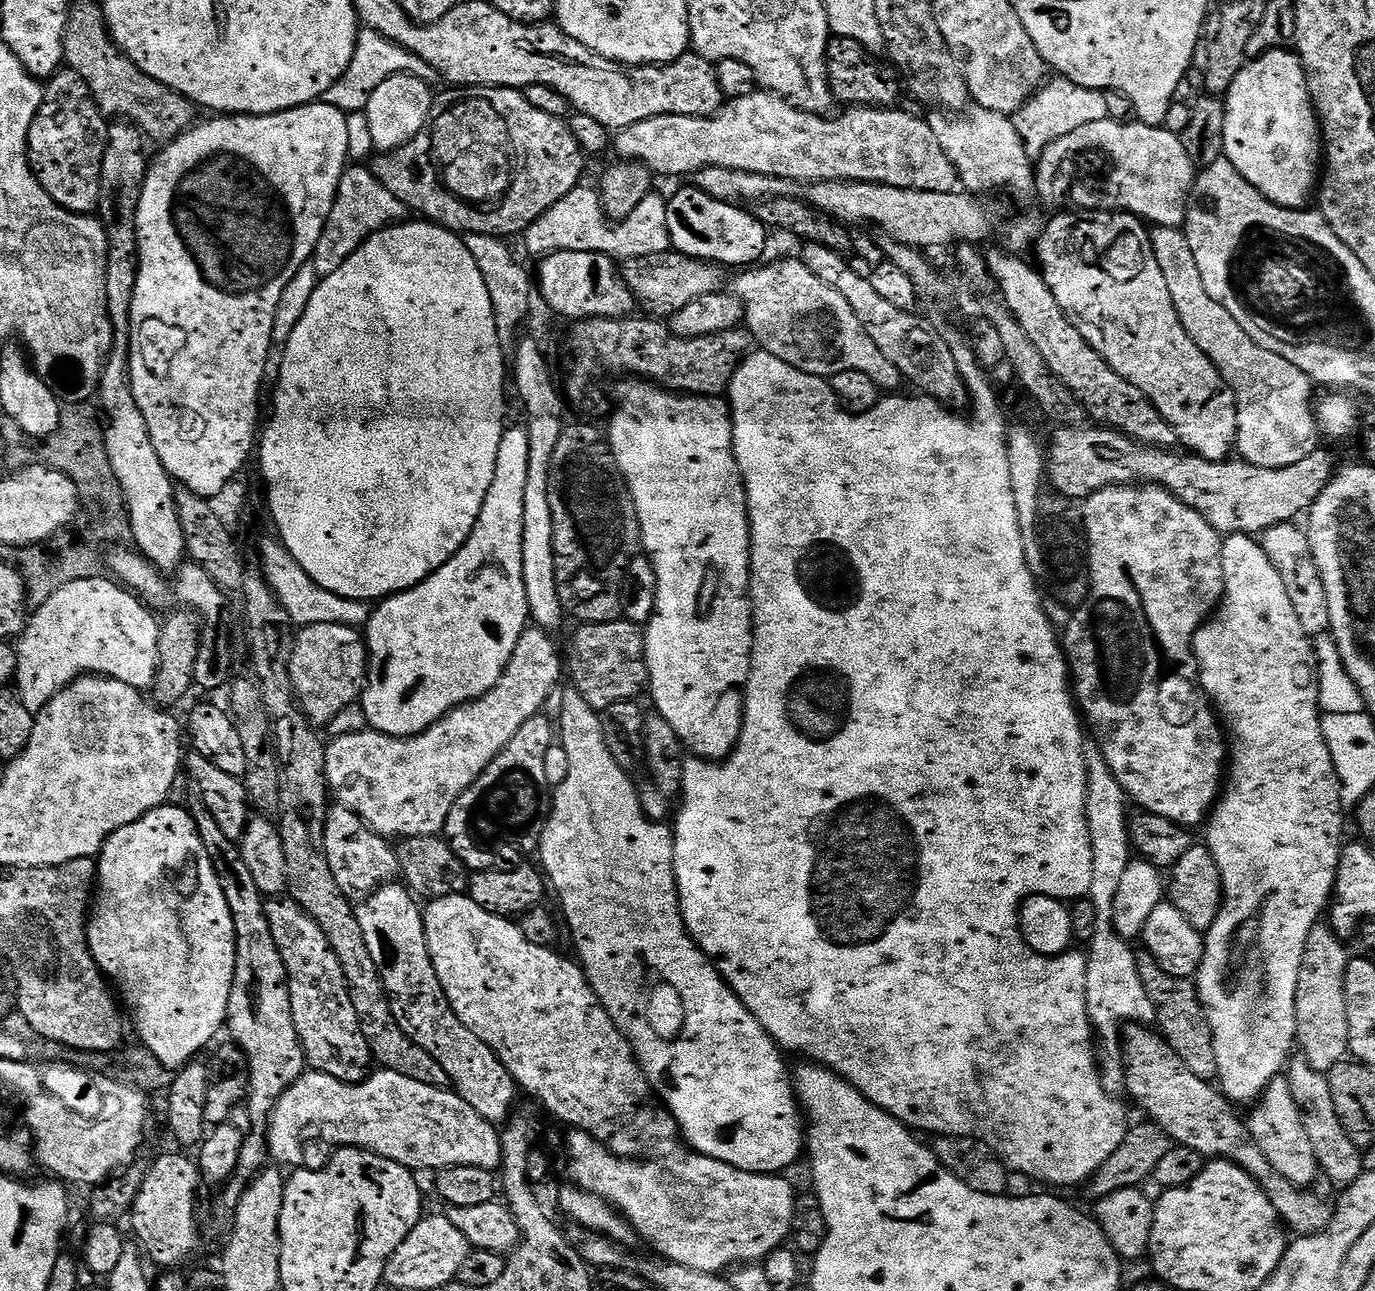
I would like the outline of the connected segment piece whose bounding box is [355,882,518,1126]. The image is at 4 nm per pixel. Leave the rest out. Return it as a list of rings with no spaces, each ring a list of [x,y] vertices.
[[[389,882],[380,885],[363,902],[357,903],[355,910],[358,926],[362,926],[362,938],[366,938],[366,950],[370,950],[374,966],[378,966],[380,980],[388,994],[388,1005],[398,1026],[402,1026],[404,1033],[415,1044],[422,1046],[422,1050],[426,1050],[426,1054],[430,1054],[430,1058],[434,1058],[434,1062],[438,1062],[442,1070],[446,1070],[456,1095],[470,1102],[470,1106],[474,1106],[474,1110],[478,1110],[478,1114],[482,1114],[482,1118],[486,1118],[491,1124],[503,1125],[517,1103],[515,1100],[518,1085],[506,1070],[506,1066],[502,1066],[494,1050],[490,1050],[490,1046],[486,1046],[486,1042],[482,1042],[478,1034],[471,1032],[460,1021],[458,1014],[454,1014],[442,990],[442,982],[438,982],[438,974],[434,974],[434,962],[430,958],[430,950],[424,937],[424,914],[417,897],[403,883]]]

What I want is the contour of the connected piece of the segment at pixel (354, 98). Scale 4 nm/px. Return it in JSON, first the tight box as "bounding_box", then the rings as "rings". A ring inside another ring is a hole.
{"bounding_box":[322,27,437,114],"rings":[[[361,27],[356,33],[356,45],[350,58],[350,66],[346,66],[342,78],[338,78],[338,82],[334,82],[334,86],[326,90],[322,100],[328,103],[330,108],[337,108],[346,114],[363,112],[370,102],[370,94],[374,94],[374,90],[378,90],[378,86],[382,86],[386,78],[395,76],[413,76],[429,82],[437,79],[436,72],[426,62],[422,62],[418,54],[398,46],[393,40],[374,30]]]}

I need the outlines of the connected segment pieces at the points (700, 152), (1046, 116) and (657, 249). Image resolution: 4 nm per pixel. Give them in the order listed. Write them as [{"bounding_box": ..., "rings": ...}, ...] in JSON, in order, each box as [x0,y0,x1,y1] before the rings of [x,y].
[{"bounding_box":[614,90,957,192],"rings":[[[758,90],[746,98],[728,100],[724,107],[718,109],[712,116],[679,116],[678,114],[662,114],[658,118],[646,118],[642,122],[634,122],[634,126],[626,126],[619,129],[614,136],[614,150],[621,161],[639,162],[647,166],[657,177],[660,176],[688,176],[691,177],[704,168],[729,168],[730,170],[742,170],[750,174],[766,174],[774,178],[786,178],[787,180],[799,180],[802,184],[813,184],[814,182],[830,182],[831,180],[861,180],[867,184],[885,184],[895,188],[909,188],[910,190],[922,190],[923,192],[950,192],[957,187],[956,171],[946,158],[946,150],[938,146],[938,138],[934,138],[934,130],[930,130],[927,119],[911,116],[908,112],[892,112],[888,106],[852,106],[841,116],[837,114],[821,114],[818,112],[807,112],[797,108],[795,104],[775,92]]]},{"bounding_box":[1012,78,1108,158],"rings":[[[1063,78],[1052,79],[1041,86],[1012,116],[1014,126],[1018,130],[1018,138],[1022,138],[1022,146],[1026,146],[1028,155],[1033,158],[1040,157],[1046,146],[1050,146],[1050,142],[1058,142],[1058,138],[1066,138],[1066,134],[1079,130],[1090,122],[1108,119],[1103,91],[1078,86]]]},{"bounding_box":[522,190,672,258],"rings":[[[577,190],[567,200],[558,202],[542,218],[538,218],[523,233],[522,240],[536,258],[543,258],[552,252],[564,252],[567,248],[580,248],[580,235],[584,235],[583,247],[590,252],[604,252],[613,258],[662,254],[672,248],[670,230],[666,226],[667,199],[653,194],[642,198],[638,210],[625,220],[613,222],[605,217],[600,205],[599,191],[583,192]]]}]

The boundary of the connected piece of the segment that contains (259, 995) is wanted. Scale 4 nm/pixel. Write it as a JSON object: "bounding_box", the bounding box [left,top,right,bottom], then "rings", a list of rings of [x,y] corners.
{"bounding_box":[191,806,306,1182],"rings":[[[202,806],[193,807],[191,814],[202,838],[202,846],[206,846],[206,854],[218,874],[222,894],[226,894],[226,906],[230,906],[230,914],[234,918],[236,969],[230,990],[226,1028],[232,1031],[231,1039],[248,1059],[246,1108],[248,1104],[248,1112],[253,1120],[252,1128],[256,1132],[249,1131],[245,1135],[234,1173],[235,1179],[247,1182],[269,1163],[268,1142],[264,1133],[268,1118],[281,1094],[299,1076],[304,1075],[306,1061],[300,1039],[294,1030],[286,966],[282,962],[282,954],[278,954],[278,946],[274,946],[270,922],[266,922],[265,897],[260,895],[258,886],[254,886],[254,877],[250,875],[250,870],[246,870],[246,862],[242,862],[237,841],[226,838],[218,822],[214,822],[214,818],[210,818]]]}

